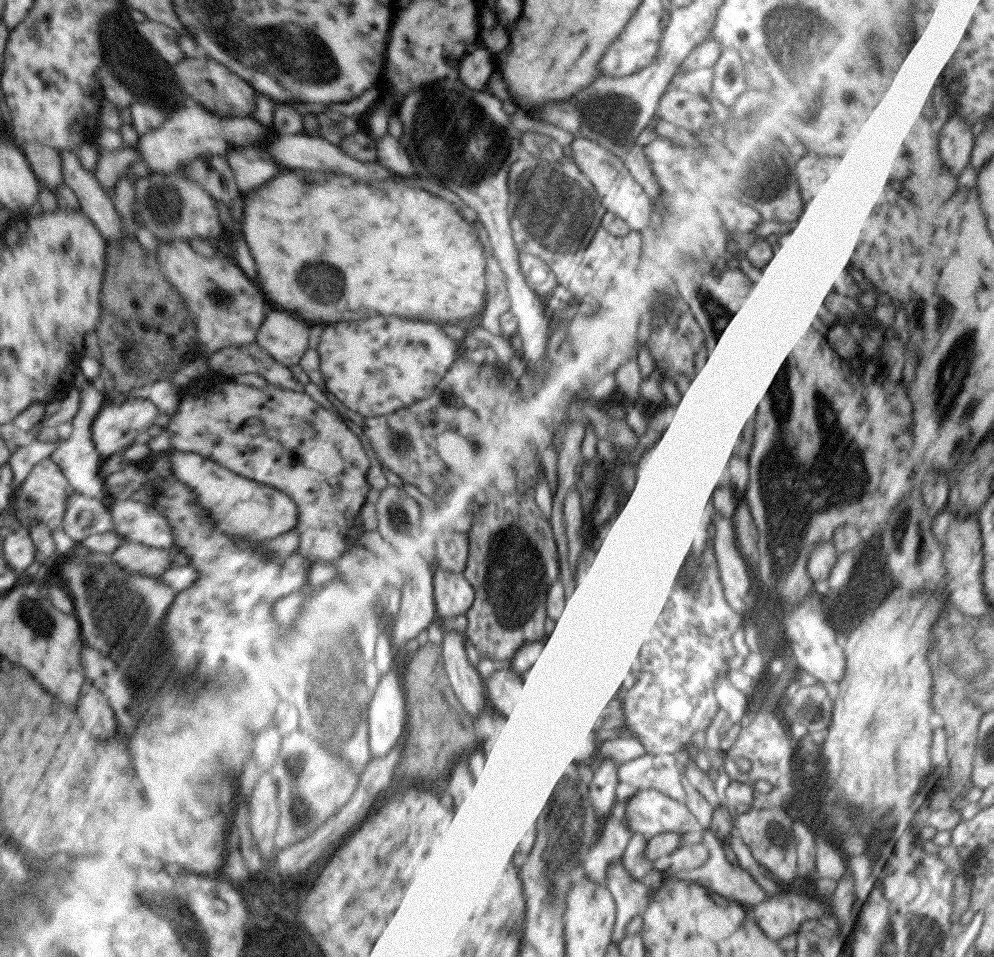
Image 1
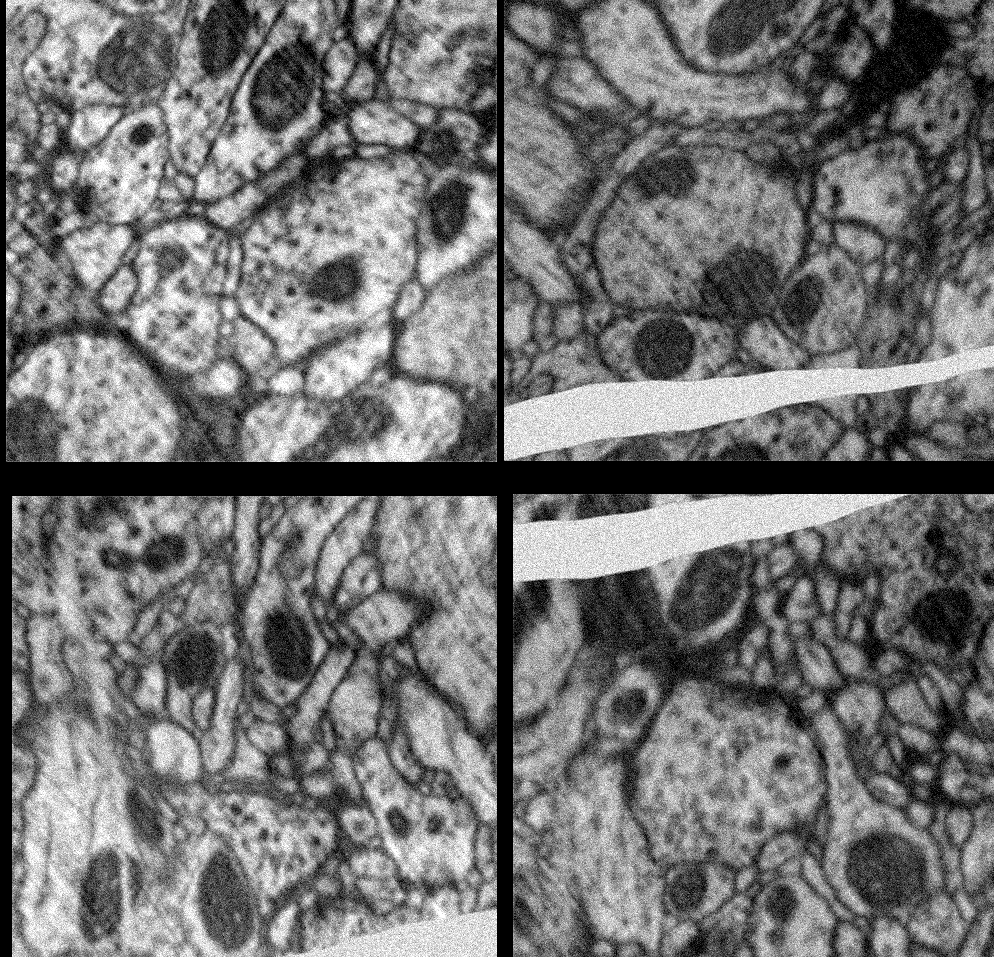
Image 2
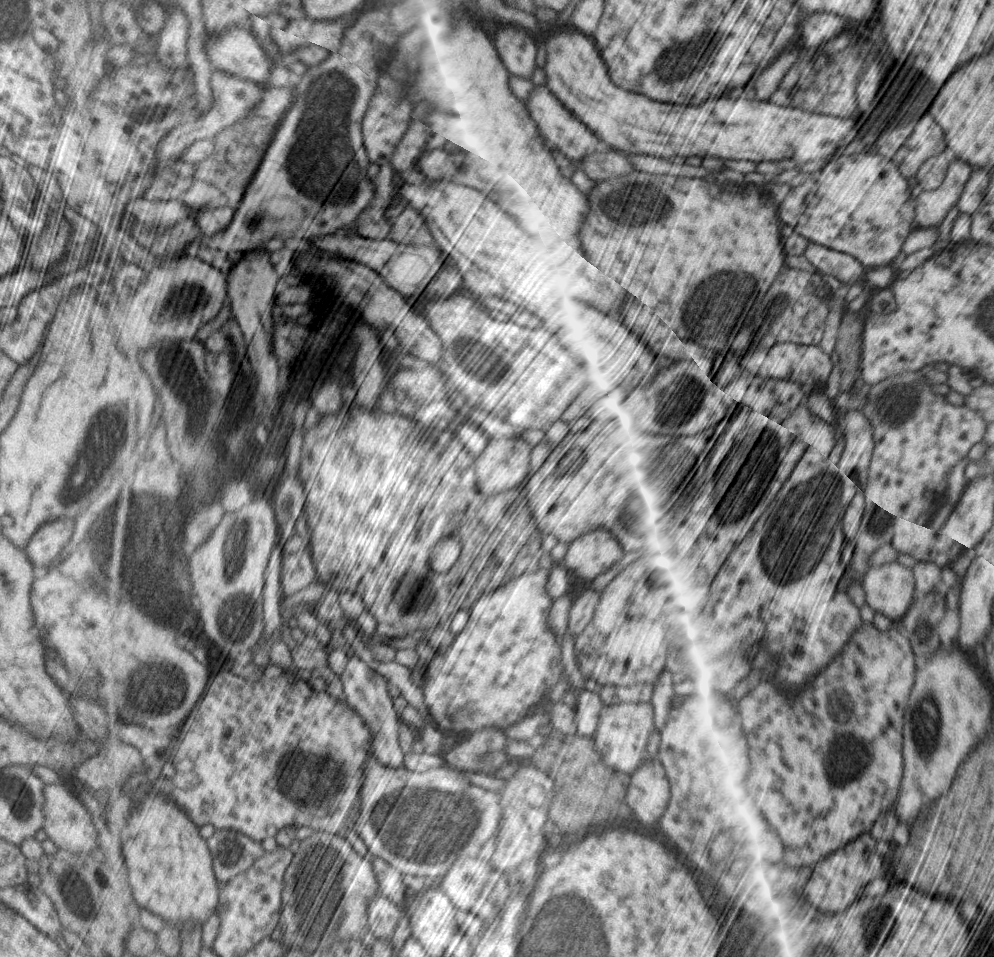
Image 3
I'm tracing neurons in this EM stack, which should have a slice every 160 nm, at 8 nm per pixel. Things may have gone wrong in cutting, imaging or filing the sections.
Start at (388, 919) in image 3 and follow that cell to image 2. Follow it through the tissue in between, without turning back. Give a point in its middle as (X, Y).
(852, 945)

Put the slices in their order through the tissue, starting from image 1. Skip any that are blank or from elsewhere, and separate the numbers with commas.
1, 2, 3

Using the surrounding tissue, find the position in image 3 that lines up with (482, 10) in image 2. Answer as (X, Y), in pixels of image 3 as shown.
(937, 434)

